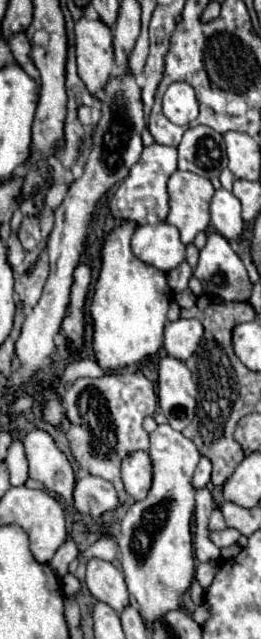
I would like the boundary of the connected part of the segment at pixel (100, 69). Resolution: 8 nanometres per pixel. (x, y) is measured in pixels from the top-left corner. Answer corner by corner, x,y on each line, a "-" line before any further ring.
81,17
75,23
75,51
79,77
97,95
111,75
113,59
113,33
101,19

